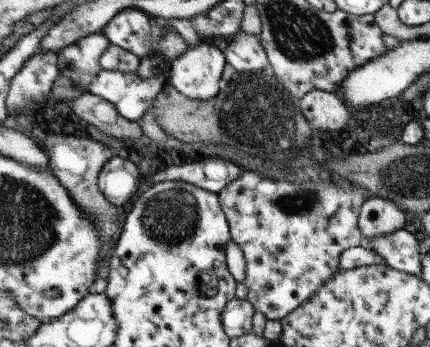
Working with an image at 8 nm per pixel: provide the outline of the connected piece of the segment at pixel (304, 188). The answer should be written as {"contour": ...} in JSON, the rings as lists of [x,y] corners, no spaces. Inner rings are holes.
{"contour":[[[242,169],[238,179],[228,182],[219,196],[230,225],[230,242],[236,244],[244,256],[245,276],[242,284],[247,290],[245,299],[253,310],[264,314],[266,320],[283,319],[303,304],[333,276],[342,251],[362,244],[358,214],[365,198],[362,198],[358,185],[352,186],[352,190],[334,190],[334,186],[318,186],[318,182],[308,182],[306,179],[300,184],[290,183],[282,176],[276,182],[272,182],[272,177],[256,182],[254,170]],[[320,200],[328,204],[328,210],[320,210]]]}

